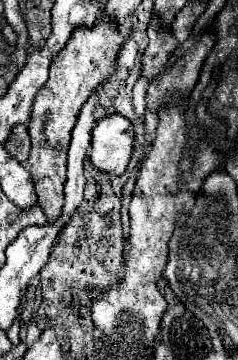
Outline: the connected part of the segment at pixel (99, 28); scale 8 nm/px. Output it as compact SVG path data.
M99 18L93 28L79 28L69 38L67 46L53 58L49 80L37 92L31 120L27 124L31 136L29 172L37 192L37 202L43 208L47 222L55 222L63 210L63 182L67 168L67 146L71 130L77 122L77 114L85 100L95 92L115 70L115 54L123 46L125 38L119 34L117 26L107 18Z

